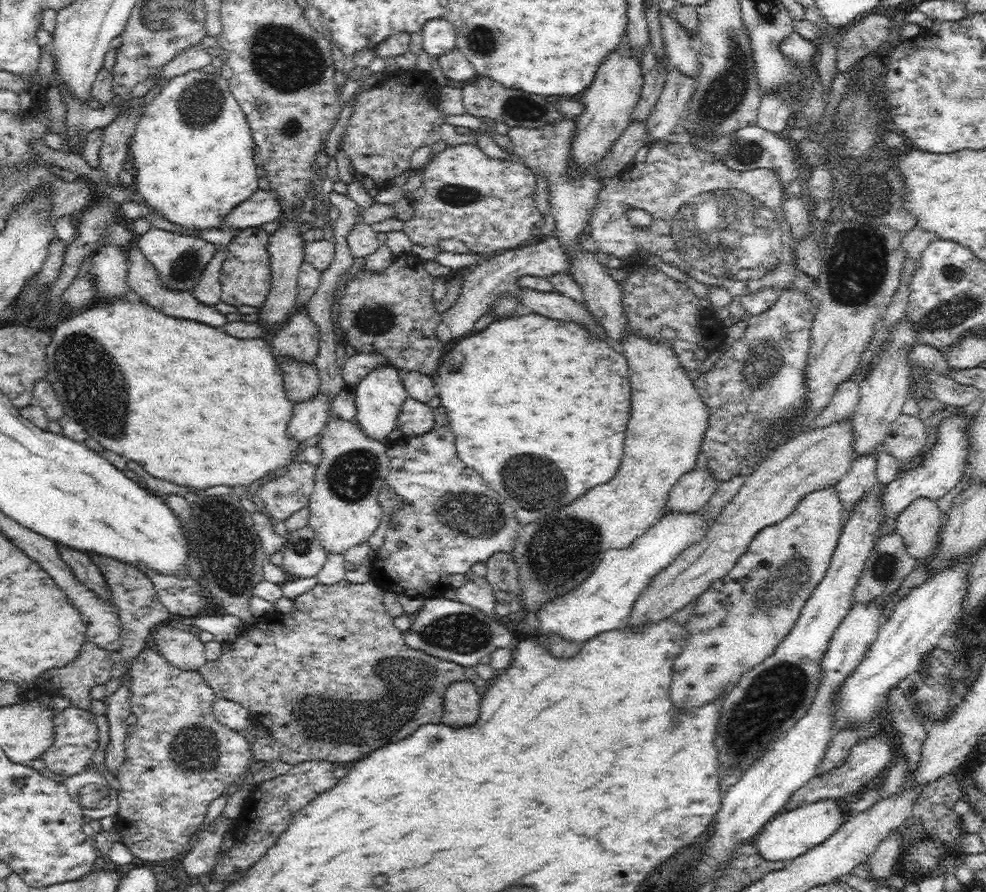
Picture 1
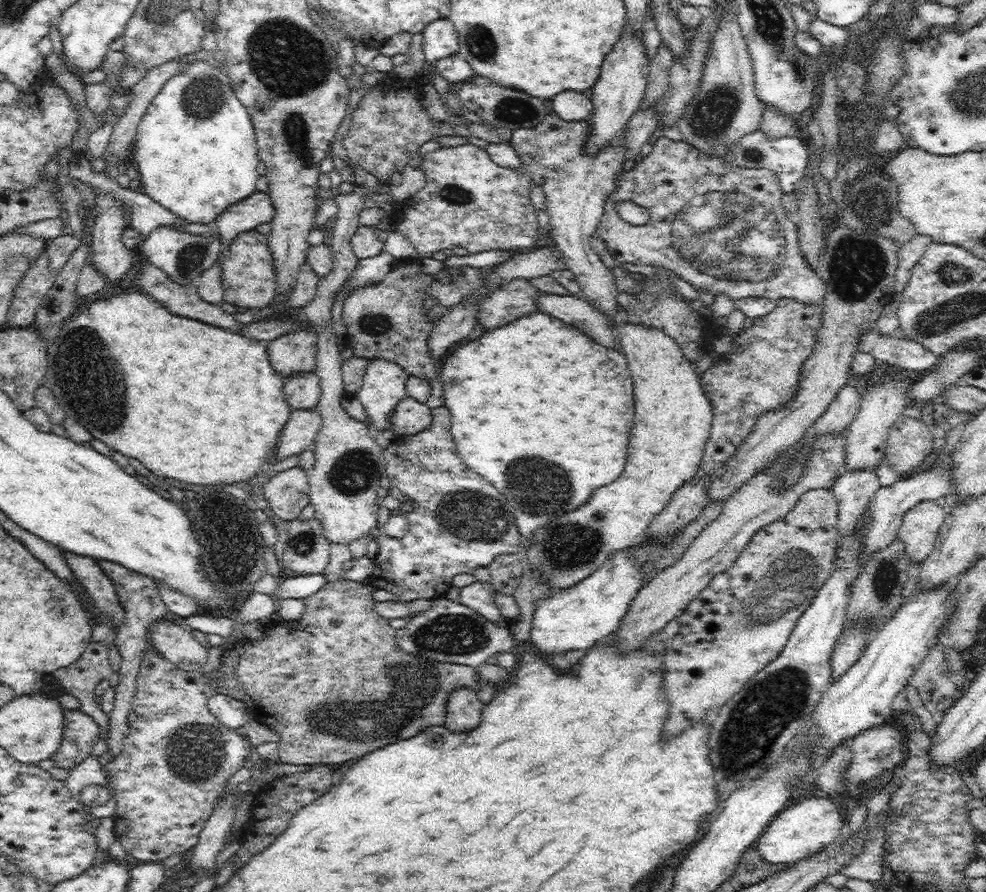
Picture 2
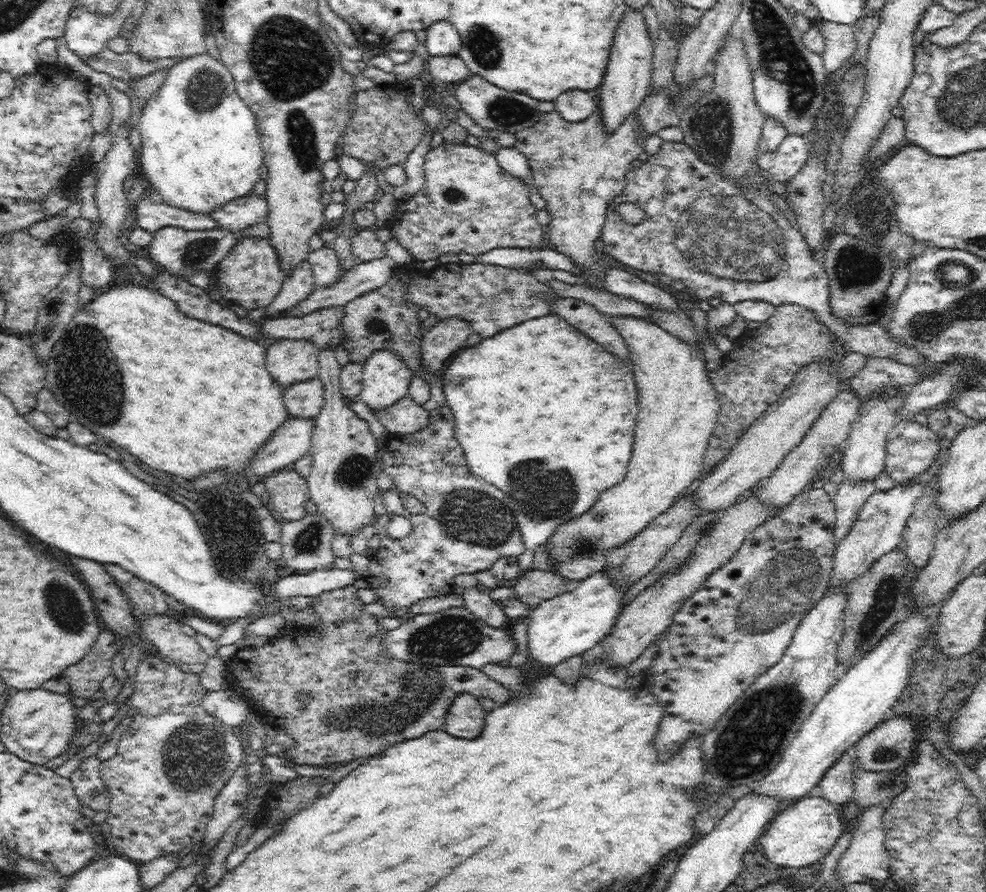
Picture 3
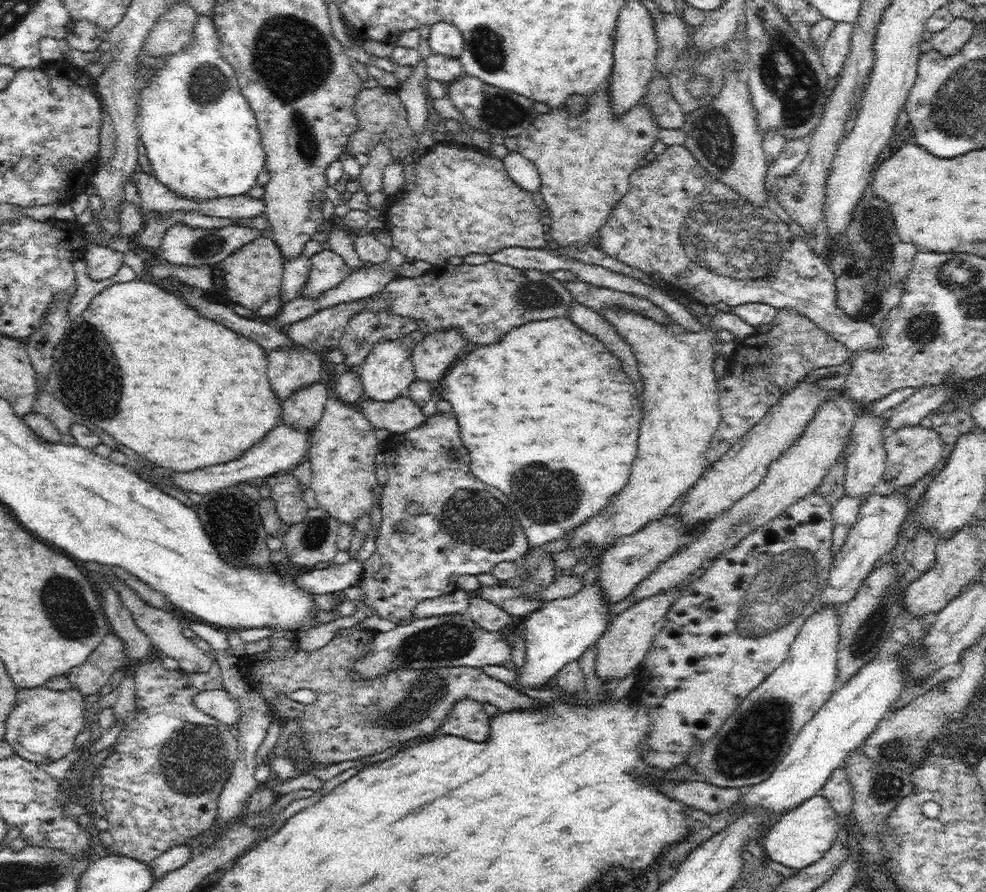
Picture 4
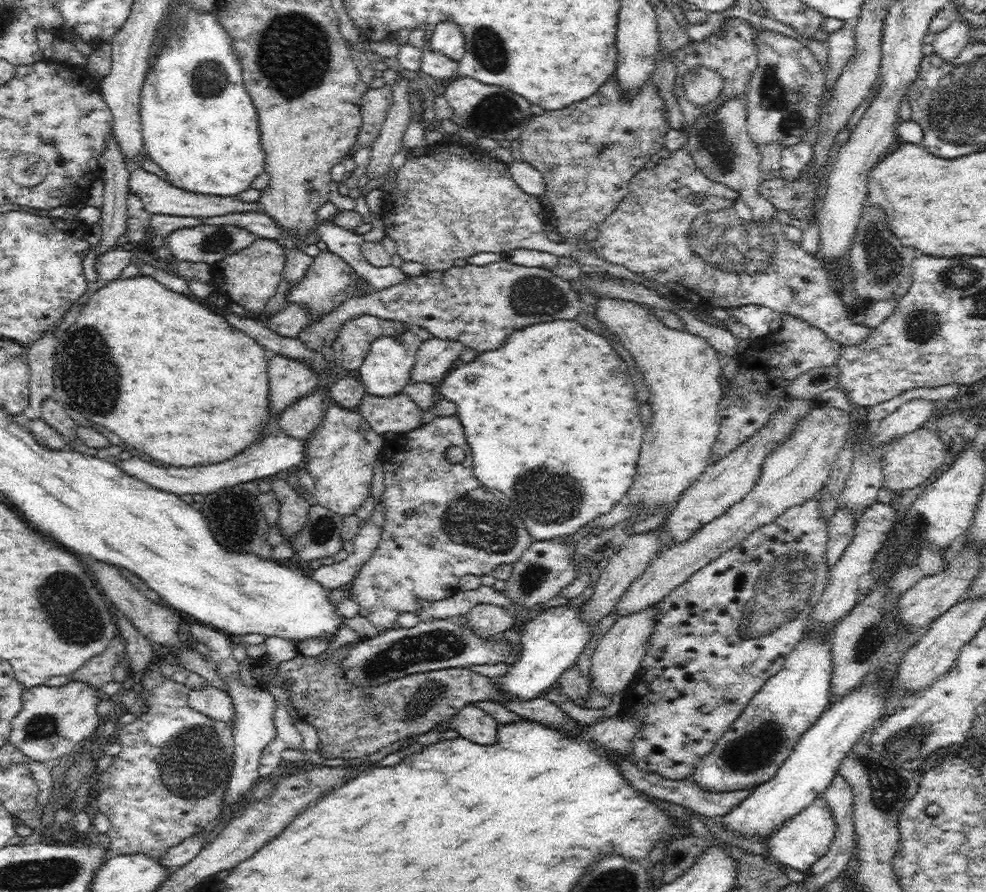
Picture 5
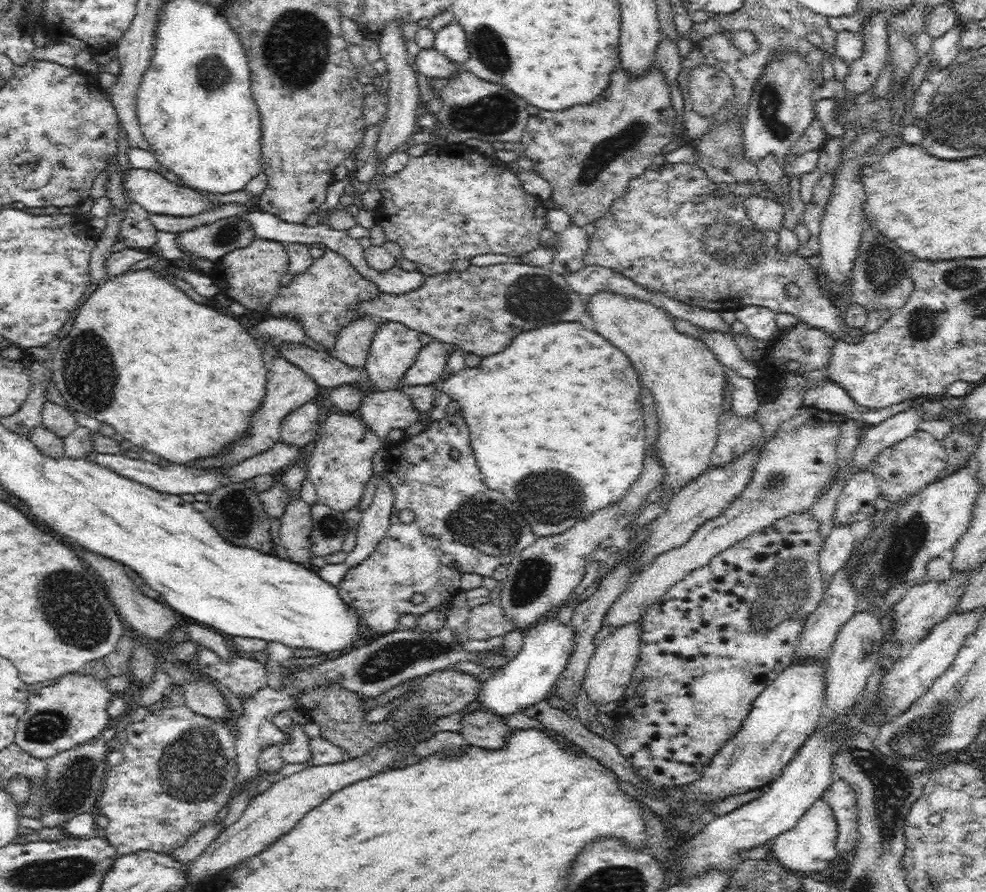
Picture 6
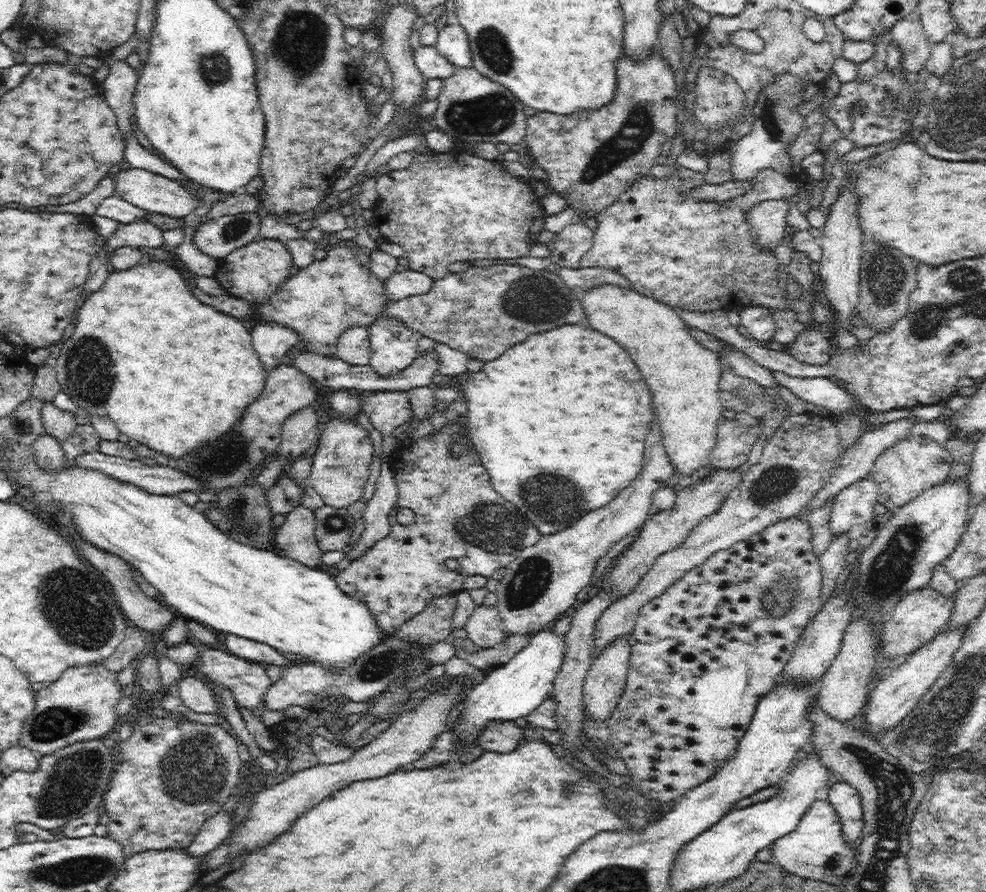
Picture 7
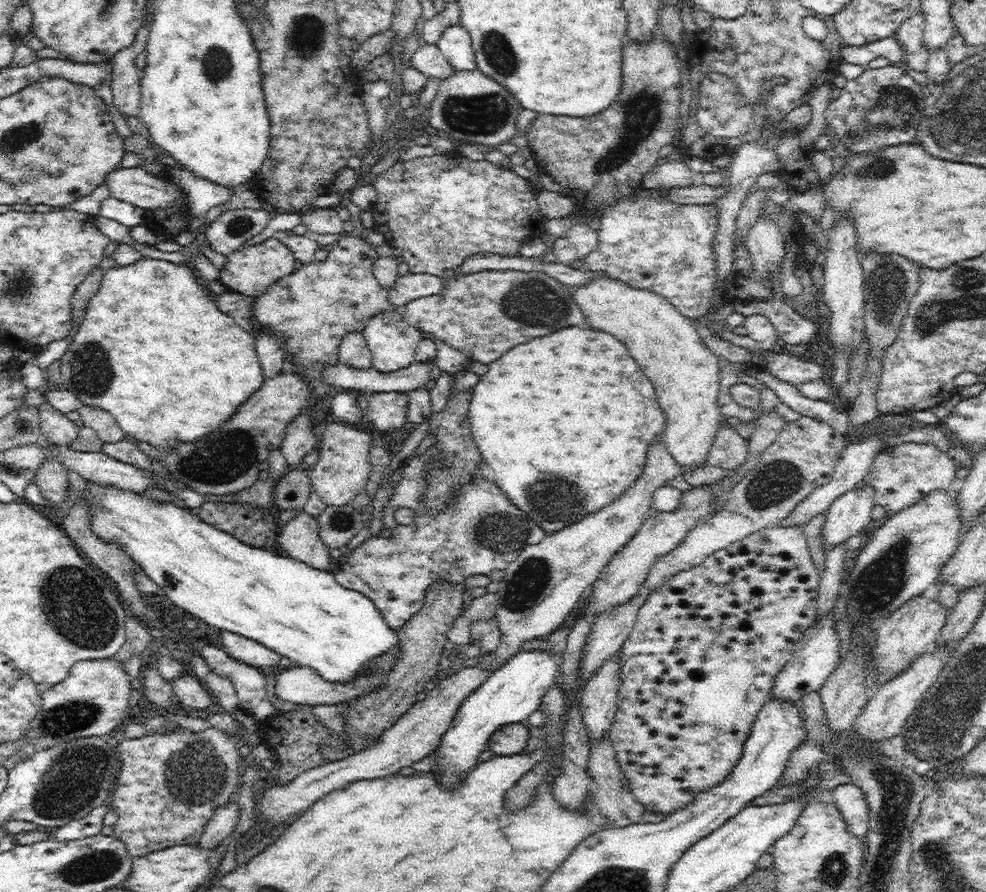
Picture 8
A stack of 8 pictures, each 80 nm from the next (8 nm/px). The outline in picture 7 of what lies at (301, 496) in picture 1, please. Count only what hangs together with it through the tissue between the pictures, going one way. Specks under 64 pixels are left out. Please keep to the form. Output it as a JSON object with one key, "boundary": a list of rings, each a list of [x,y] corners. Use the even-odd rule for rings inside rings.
{"boundary":[[[303,504],[296,506],[294,510],[285,515],[283,524],[274,531],[275,548],[284,550],[286,557],[293,558],[313,569],[322,567],[320,560],[322,560],[324,552],[318,547],[318,541],[316,541],[316,535],[314,534],[315,526],[316,519],[313,511]]]}

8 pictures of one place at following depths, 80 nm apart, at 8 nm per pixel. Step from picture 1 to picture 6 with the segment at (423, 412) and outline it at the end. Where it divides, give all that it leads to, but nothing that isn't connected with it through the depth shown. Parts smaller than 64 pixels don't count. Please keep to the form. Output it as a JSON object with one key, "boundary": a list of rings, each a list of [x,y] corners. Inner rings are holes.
{"boundary":[[[400,388],[366,393],[359,406],[358,416],[384,442],[390,430],[406,430],[420,416],[411,398]]]}

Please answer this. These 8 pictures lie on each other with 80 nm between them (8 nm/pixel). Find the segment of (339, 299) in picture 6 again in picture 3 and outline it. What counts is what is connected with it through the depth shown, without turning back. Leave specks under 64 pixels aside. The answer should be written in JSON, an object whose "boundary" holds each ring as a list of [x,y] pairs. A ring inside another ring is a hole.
{"boundary":[[[334,249],[314,250],[308,254],[307,261],[312,265],[315,287],[330,287],[341,279],[340,257]]]}

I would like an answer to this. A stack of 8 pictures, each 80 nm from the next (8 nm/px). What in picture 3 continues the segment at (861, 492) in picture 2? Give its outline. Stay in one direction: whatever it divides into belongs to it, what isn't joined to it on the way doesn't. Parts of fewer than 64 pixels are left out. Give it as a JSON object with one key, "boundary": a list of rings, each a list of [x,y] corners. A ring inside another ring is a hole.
{"boundary":[[[845,478],[840,482],[838,492],[834,494],[835,504],[835,541],[839,543],[849,532],[866,499],[876,492],[876,485],[873,482],[851,482]]]}

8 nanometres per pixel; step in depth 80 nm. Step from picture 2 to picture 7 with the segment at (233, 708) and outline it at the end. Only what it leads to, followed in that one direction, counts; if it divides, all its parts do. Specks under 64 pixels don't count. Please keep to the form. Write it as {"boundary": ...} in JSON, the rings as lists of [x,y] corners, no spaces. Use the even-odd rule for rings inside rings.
{"boundary":[[[198,677],[181,678],[172,689],[183,703],[200,714],[218,714],[219,706],[214,692]]]}

